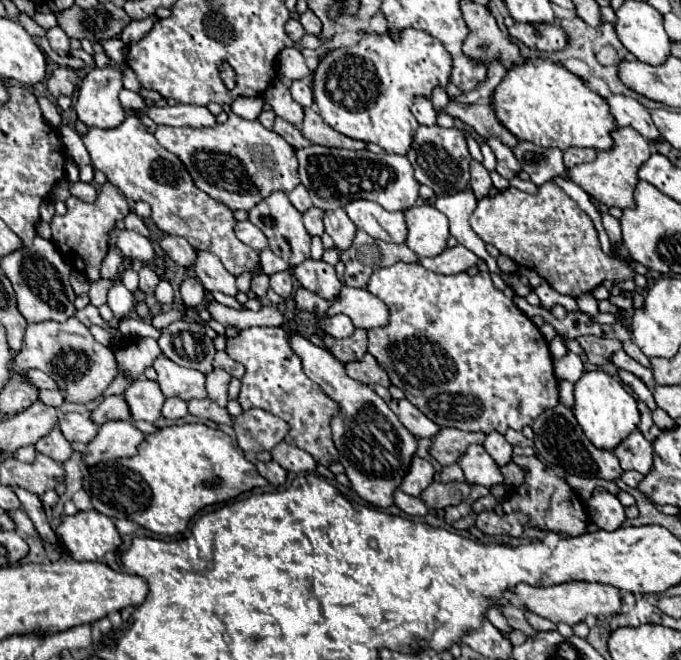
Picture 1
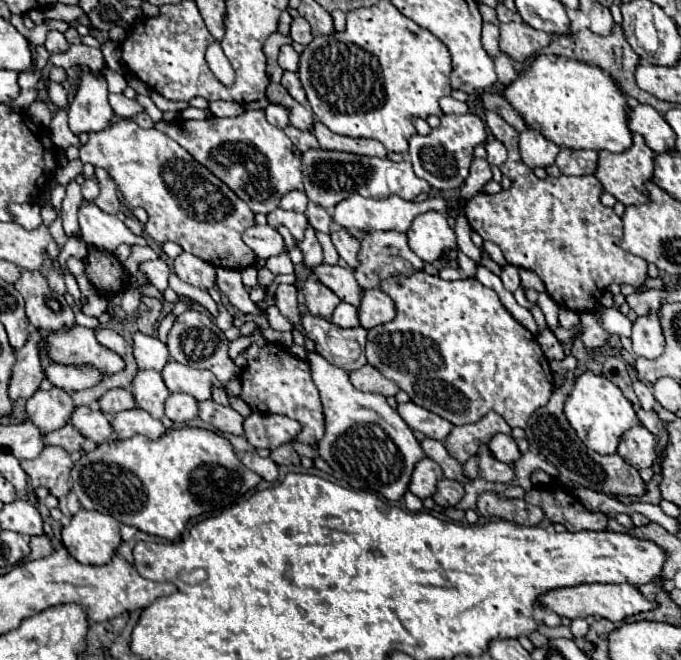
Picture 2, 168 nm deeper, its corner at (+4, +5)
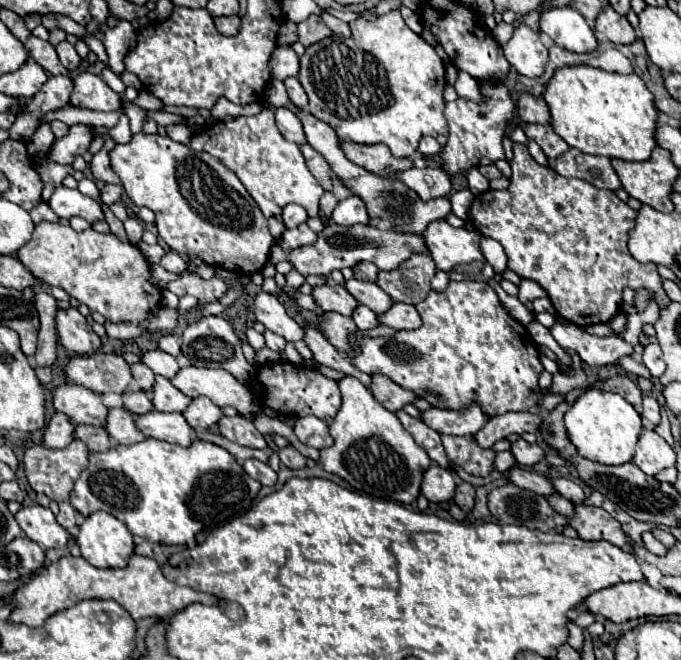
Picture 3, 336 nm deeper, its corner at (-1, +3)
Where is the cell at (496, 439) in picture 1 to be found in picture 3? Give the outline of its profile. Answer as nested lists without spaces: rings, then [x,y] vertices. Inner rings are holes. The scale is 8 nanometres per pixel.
[[[522,438],[512,444],[512,452],[520,466],[532,466],[532,464],[544,460],[544,450],[538,444],[528,444]]]

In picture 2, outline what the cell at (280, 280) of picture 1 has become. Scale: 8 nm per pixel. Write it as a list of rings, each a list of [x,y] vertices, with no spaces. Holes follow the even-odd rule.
[[[279,284],[277,290],[275,290],[275,302],[277,302],[281,314],[283,314],[289,322],[293,322],[293,328],[299,330],[299,332],[303,332],[301,326],[299,326],[299,316],[301,316],[301,312],[299,312],[299,308],[297,308],[297,306],[299,306],[299,302],[297,302],[297,288],[295,288],[293,284]]]

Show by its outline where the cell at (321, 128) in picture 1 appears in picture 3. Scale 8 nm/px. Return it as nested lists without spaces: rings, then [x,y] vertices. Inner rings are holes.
[[[342,142],[342,150],[348,160],[354,164],[366,168],[374,174],[384,174],[388,168],[392,170],[410,170],[412,160],[410,158],[394,158],[388,146],[376,144],[376,146],[360,146],[352,142]]]

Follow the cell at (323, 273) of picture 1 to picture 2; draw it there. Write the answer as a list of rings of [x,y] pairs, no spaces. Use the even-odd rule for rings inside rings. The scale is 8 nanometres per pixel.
[[[317,264],[315,268],[311,268],[311,274],[325,284],[329,290],[333,290],[339,300],[349,302],[353,306],[359,304],[359,284],[353,278],[353,270],[351,268],[341,268],[341,266],[329,266],[329,264]]]

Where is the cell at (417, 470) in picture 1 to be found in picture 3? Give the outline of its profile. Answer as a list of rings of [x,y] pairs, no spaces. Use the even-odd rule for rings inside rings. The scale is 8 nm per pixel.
[[[432,464],[424,474],[422,494],[430,502],[444,502],[444,500],[452,500],[454,490],[456,490],[456,476],[450,470]]]

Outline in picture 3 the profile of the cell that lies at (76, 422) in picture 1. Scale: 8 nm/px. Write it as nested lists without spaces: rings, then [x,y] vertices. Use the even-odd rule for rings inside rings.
[[[108,393],[102,395],[102,402],[109,407],[108,424],[106,430],[112,434],[112,440],[116,444],[136,444],[146,440],[142,430],[136,426],[136,418],[132,412],[124,410],[121,395]]]

